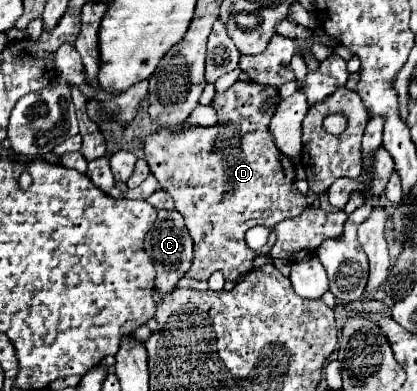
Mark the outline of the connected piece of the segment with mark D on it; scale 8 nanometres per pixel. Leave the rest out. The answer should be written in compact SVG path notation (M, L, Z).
M238 80L228 90L218 92L210 102L210 106L218 114L218 124L188 126L180 130L162 128L160 132L154 132L146 138L144 142L146 162L152 174L156 176L160 188L174 198L174 206L184 216L186 228L194 240L194 258L188 274L184 274L186 278L208 280L210 274L218 270L224 274L226 280L230 282L236 280L242 272L250 272L252 260L258 254L268 254L276 242L276 234L272 232L268 242L260 250L252 250L244 240L244 234L248 232L248 228L262 224L272 230L278 222L286 218L296 218L306 210L308 206L306 198L298 190L294 190L294 182L296 182L294 162L278 150L274 136L268 128L278 104L266 110L264 106L268 100L278 100L278 98L280 98L280 92L272 90L272 86L256 86L256 82Z

